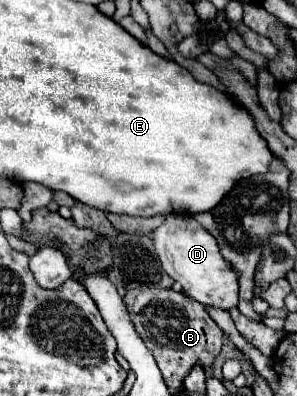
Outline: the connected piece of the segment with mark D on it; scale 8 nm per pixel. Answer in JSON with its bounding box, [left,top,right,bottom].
[152,214,238,310]

